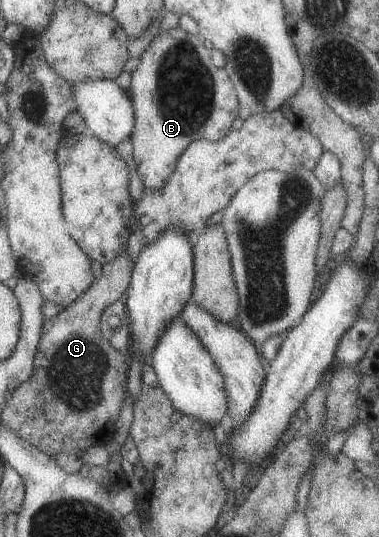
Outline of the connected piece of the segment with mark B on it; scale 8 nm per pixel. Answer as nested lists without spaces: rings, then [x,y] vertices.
[[[179,27],[167,29],[151,39],[139,57],[139,63],[133,72],[127,93],[133,107],[133,133],[131,145],[133,161],[137,165],[137,173],[141,185],[145,189],[161,189],[171,177],[175,163],[187,145],[197,139],[221,141],[231,128],[231,123],[238,117],[238,101],[235,88],[231,85],[224,68],[215,67],[209,57],[210,50],[203,46],[203,39],[197,35],[186,33]]]

